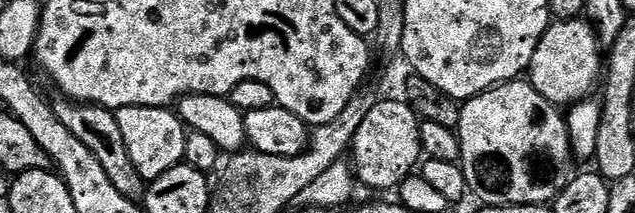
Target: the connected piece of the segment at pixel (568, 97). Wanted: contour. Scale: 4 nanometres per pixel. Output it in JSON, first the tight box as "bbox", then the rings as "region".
{"bbox":[529,18,605,105],"region":[[[582,18],[552,22],[533,53],[529,68],[529,82],[545,101],[556,105],[570,105],[588,98],[600,86],[605,71],[605,55],[601,50],[595,28]]]}

